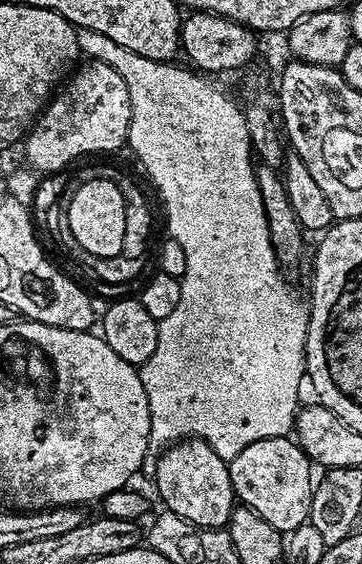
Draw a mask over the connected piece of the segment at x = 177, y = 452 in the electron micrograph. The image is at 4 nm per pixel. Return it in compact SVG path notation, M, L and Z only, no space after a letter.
M187 438L162 449L154 468L154 484L162 495L165 511L178 515L196 527L225 529L236 506L230 466L208 446L206 440Z

